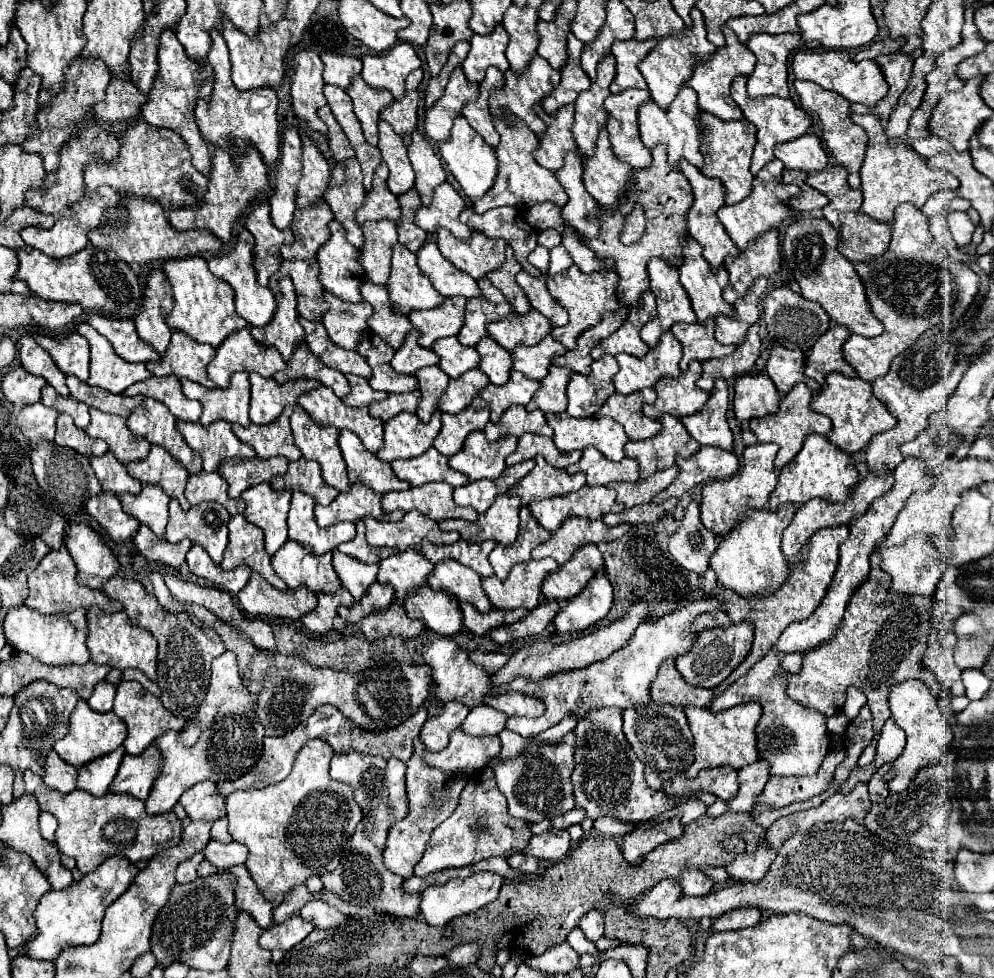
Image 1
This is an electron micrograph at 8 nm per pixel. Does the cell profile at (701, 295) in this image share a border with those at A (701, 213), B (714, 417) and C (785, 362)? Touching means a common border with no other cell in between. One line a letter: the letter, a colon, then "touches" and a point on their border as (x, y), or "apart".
A: touches (702, 253)
B: apart
C: apart

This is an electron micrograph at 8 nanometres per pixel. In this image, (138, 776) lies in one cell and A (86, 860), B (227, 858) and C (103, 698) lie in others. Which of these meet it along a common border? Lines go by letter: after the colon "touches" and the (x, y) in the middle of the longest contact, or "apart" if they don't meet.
A: touches (127, 793)
B: apart
C: apart

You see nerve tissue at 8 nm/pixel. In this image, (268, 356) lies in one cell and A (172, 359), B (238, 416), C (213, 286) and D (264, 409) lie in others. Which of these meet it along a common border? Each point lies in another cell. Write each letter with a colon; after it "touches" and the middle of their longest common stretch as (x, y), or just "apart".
A: touches (207, 371)
B: touches (230, 378)
C: touches (232, 333)
D: touches (261, 375)

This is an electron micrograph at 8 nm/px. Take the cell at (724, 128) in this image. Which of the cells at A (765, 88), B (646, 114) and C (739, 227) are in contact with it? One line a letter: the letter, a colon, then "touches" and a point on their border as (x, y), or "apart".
A: apart
B: touches (701, 140)
C: touches (745, 197)

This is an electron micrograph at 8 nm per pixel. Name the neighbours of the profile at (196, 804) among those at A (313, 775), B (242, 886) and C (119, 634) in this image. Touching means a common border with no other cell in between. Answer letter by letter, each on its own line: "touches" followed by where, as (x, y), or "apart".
A: touches (223, 805)
B: apart
C: apart

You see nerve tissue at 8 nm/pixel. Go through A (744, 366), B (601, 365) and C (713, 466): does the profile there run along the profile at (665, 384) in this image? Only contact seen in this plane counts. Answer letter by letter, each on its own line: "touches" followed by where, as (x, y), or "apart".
A: touches (698, 379)
B: apart
C: apart

